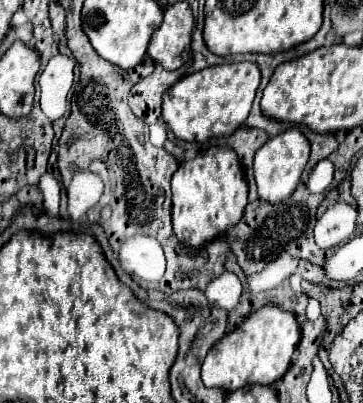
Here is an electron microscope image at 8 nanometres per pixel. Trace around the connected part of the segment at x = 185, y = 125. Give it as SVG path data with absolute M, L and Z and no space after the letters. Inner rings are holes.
M232 62L232 64L218 64L204 68L200 72L188 74L182 80L178 80L170 92L166 92L164 102L162 102L162 116L168 128L174 132L176 138L186 140L186 142L206 142L210 138L220 138L220 136L230 136L236 128L240 128L252 108L256 90L260 84L260 70L252 62Z

